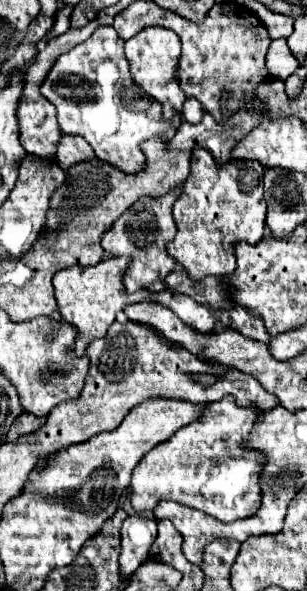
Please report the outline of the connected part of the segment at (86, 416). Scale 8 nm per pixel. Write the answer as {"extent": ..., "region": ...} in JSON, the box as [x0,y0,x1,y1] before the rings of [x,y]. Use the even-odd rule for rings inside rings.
{"extent":[46,322,278,458],"region":[[[114,322],[108,328],[106,336],[102,340],[94,340],[94,344],[90,344],[86,352],[90,358],[90,370],[80,398],[74,402],[58,404],[46,420],[46,458],[54,456],[62,448],[86,442],[100,432],[118,428],[124,416],[144,398],[166,396],[166,398],[190,400],[196,404],[198,402],[210,404],[222,400],[228,394],[234,394],[238,406],[256,404],[264,412],[278,406],[276,396],[266,392],[256,378],[226,366],[222,366],[222,370],[218,372],[218,364],[214,368],[214,364],[198,360],[194,354],[190,354],[184,348],[182,350],[166,348],[166,344],[158,340],[156,332],[144,324]],[[190,372],[202,372],[202,374],[218,372],[222,374],[222,378],[214,386],[204,388],[190,380],[188,376]]]}

